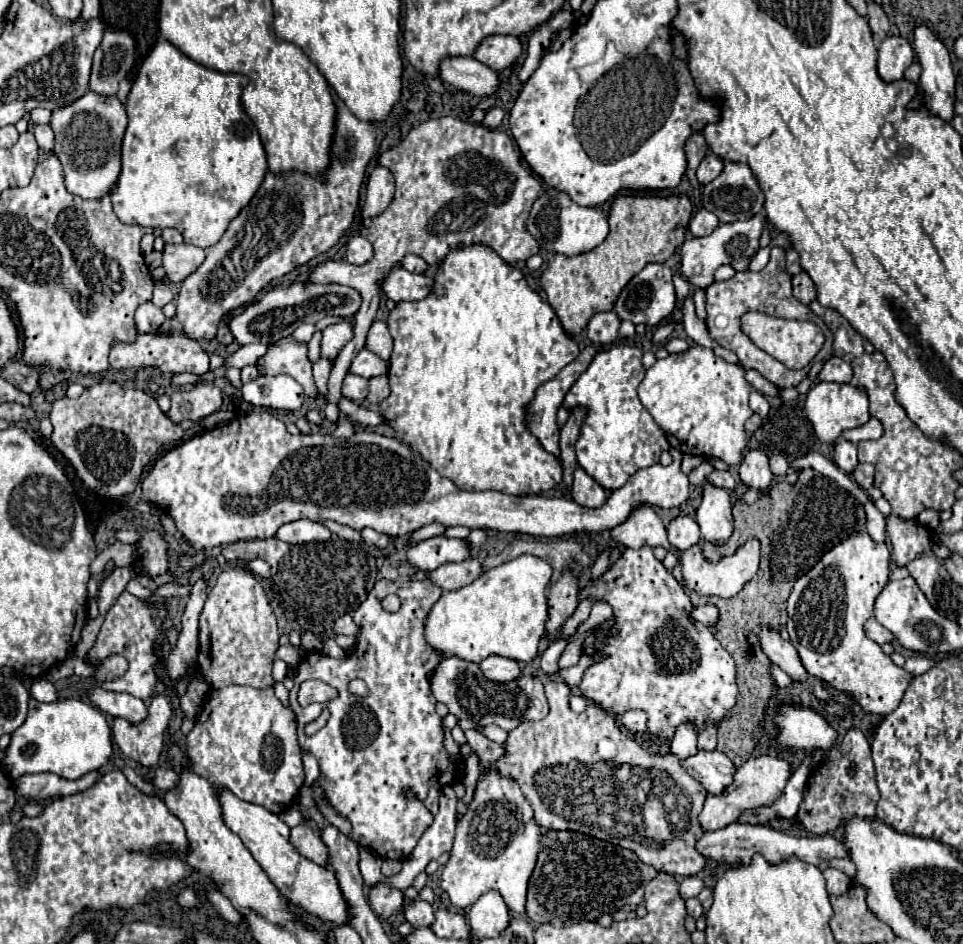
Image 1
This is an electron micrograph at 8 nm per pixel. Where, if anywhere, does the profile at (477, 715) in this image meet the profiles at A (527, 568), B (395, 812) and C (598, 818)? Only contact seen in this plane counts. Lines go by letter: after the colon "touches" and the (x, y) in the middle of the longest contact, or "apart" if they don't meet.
A: touches (463, 659)
B: touches (429, 680)
C: touches (540, 719)

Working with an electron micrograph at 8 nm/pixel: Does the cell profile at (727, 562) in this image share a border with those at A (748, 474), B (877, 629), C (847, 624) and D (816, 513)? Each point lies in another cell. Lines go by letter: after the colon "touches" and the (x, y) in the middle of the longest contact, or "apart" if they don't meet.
A: apart
B: apart
C: apart
D: touches (722, 557)

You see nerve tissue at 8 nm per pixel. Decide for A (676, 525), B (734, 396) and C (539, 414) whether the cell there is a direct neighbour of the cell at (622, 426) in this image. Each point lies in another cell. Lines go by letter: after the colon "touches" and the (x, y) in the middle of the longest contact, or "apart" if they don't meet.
A: apart
B: touches (649, 412)
C: touches (578, 375)

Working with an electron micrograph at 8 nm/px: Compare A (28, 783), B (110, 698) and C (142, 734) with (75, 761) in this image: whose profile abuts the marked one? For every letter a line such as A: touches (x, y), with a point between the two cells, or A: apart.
A: touches (57, 774)
B: touches (98, 708)
C: touches (110, 733)

